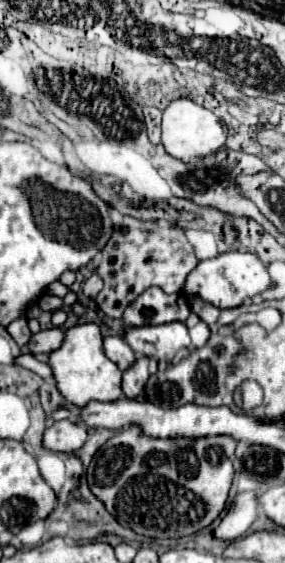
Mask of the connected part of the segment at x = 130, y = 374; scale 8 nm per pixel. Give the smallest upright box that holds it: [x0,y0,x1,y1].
[121,356,149,400]

